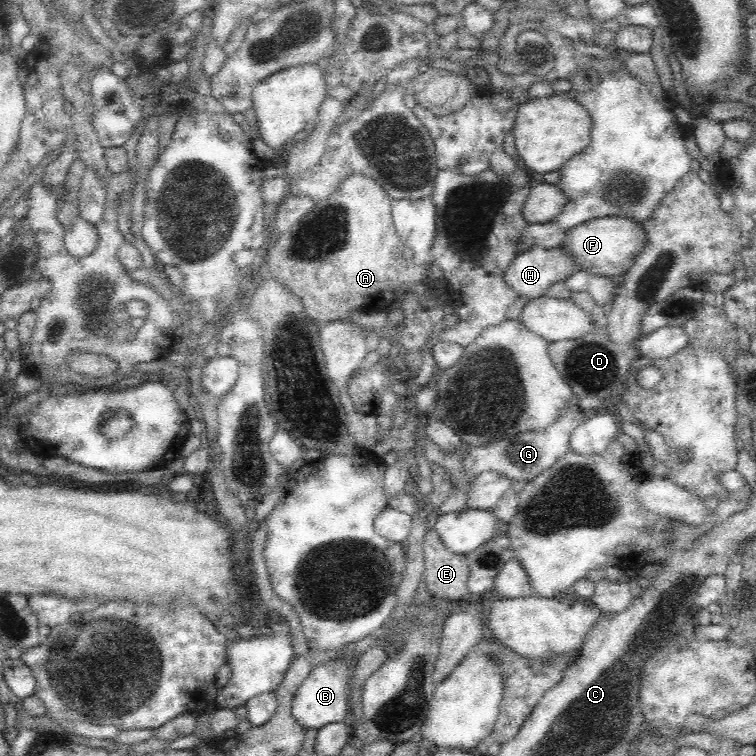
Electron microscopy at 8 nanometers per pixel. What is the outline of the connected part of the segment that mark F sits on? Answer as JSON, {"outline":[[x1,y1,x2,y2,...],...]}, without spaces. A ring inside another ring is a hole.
{"outline":[[618,216,588,220,566,231,561,248,576,262,579,270,592,275,621,279,644,250,646,232,642,224]]}

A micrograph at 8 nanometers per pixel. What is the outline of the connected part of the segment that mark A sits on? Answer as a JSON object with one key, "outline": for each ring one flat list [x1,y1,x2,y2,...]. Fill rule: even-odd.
{"outline":[[352,174,348,176,347,179,342,182,339,189,332,194,327,200,317,202,316,207,312,208,311,212,306,214,306,217,297,225,292,226,289,230,290,234,284,233,280,234,278,238,274,238,272,244,270,244,270,250,268,250,268,258,262,261,262,264,268,264,266,268,266,274,272,278,280,280,288,290,292,291,295,295,298,295,302,299,302,304,304,305,304,310,308,317,319,323,324,322,336,322,336,320,345,320,347,314,352,311,380,311,389,310,392,305,397,301,400,294,405,293,405,290,412,288,414,285,422,283,422,280,429,274,428,270,424,267,418,267,407,252,404,245,402,245,401,239,396,233,394,222,392,219,392,214,390,214,390,198,388,194,380,188,374,179,364,176,363,174]]}

